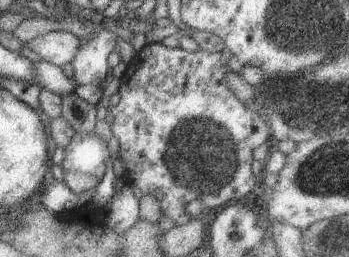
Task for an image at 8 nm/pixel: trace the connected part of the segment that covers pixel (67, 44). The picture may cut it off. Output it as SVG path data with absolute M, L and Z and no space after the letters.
M53 31L53 33L45 33L45 35L35 35L31 41L25 43L25 47L35 51L37 57L41 57L41 61L47 61L47 63L61 67L63 63L73 61L73 55L79 47L79 41L81 39L77 39L71 33Z

